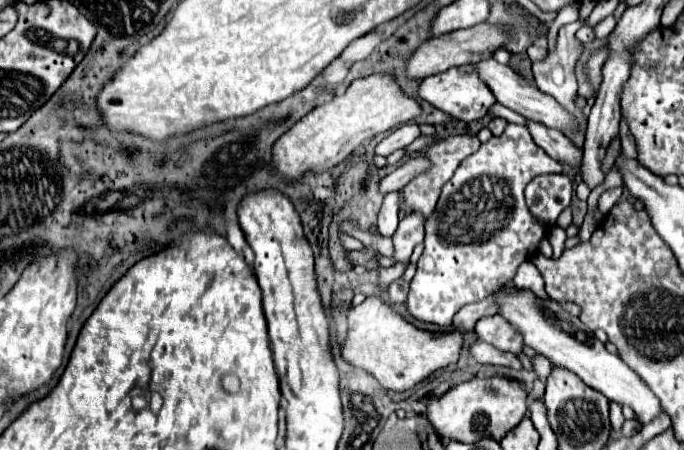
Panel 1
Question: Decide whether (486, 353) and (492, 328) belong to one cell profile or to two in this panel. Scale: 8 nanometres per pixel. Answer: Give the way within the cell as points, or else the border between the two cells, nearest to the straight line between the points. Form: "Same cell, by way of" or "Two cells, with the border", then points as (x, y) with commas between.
Two cells, with the border (478, 339), (482, 340), (483, 342), (488, 342), (489, 344), (492, 344), (495, 348), (498, 348), (499, 350), (512, 352), (513, 354), (517, 355)

